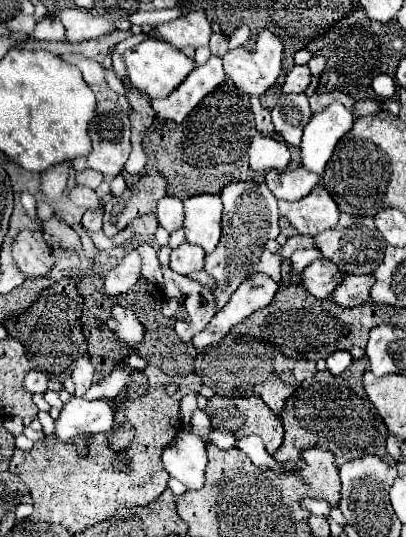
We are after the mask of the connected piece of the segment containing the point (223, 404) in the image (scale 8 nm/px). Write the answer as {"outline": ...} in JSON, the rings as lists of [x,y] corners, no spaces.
{"outline":[[[214,394],[210,400],[208,400],[208,406],[204,408],[204,412],[210,416],[212,420],[212,428],[220,430],[220,432],[226,432],[226,434],[232,434],[234,438],[244,438],[244,436],[250,436],[250,434],[256,434],[264,440],[264,446],[266,446],[266,452],[276,452],[278,446],[282,444],[282,424],[280,424],[280,418],[258,398],[258,396],[250,396],[250,398],[234,398],[234,396],[218,396]]]}

